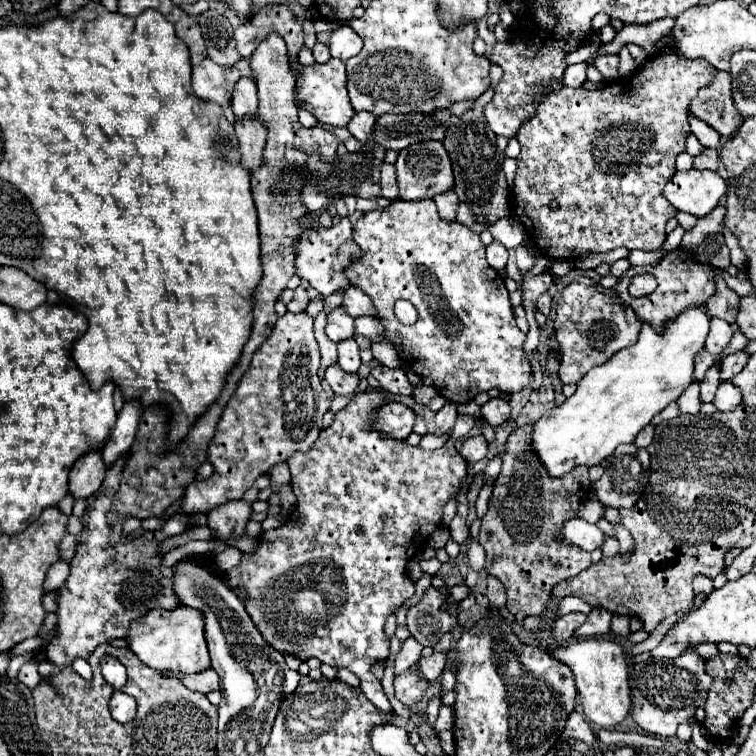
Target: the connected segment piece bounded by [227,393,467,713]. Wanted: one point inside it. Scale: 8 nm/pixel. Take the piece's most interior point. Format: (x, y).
(365, 503)

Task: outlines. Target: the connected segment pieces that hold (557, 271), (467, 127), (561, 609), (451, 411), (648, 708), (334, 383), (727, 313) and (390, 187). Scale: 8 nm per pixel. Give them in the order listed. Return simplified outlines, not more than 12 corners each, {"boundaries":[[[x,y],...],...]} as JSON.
{"boundaries":[[[551,259],[549,271],[553,275],[565,275],[571,271],[567,259]],[[483,107],[443,139],[453,163],[457,221],[473,233],[509,215],[505,153]],[[563,597],[555,609],[555,619],[571,611],[589,613],[585,605],[577,597]],[[447,401],[437,411],[435,425],[443,433],[453,431],[457,417],[457,405]],[[699,653],[631,667],[633,719],[673,737],[681,723],[709,749],[695,719],[713,677]],[[337,363],[325,371],[335,395],[357,389],[359,375],[347,373]],[[717,275],[709,315],[735,323],[739,295]],[[383,163],[377,185],[383,197],[393,201],[397,193],[395,169]]]}

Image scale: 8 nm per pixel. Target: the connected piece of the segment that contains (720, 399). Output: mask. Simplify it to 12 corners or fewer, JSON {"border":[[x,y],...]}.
{"border":[[723,381],[713,405],[719,411],[733,411],[741,403],[741,391]]}

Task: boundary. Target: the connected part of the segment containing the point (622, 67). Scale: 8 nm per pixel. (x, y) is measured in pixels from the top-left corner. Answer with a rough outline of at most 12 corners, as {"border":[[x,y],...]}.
{"border":[[627,45],[621,47],[619,73],[621,77],[637,69],[637,63],[629,55]]}

